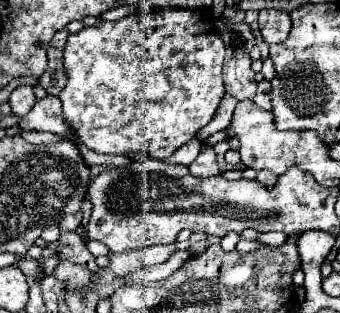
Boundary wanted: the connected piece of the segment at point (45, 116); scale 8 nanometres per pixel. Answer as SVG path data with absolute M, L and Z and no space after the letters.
M52 95L38 99L36 105L32 107L32 111L22 117L18 127L20 127L20 131L48 131L48 133L56 133L60 137L74 135L72 127L66 123L66 119L62 115L62 101Z

